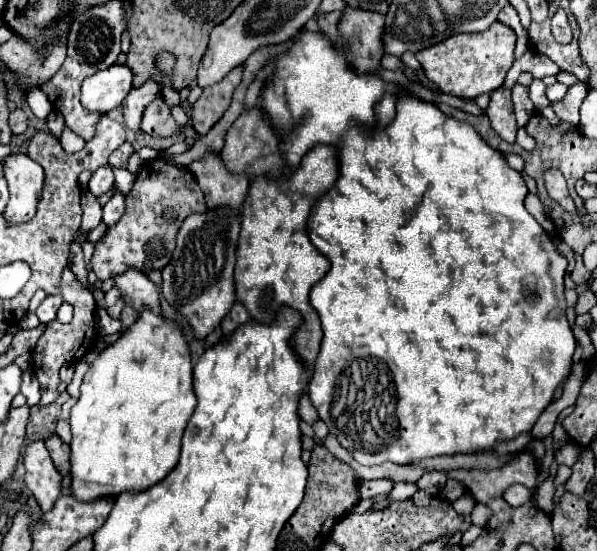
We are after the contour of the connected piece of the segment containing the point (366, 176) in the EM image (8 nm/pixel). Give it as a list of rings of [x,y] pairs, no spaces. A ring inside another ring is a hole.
[[[303,34],[287,54],[277,58],[273,86],[275,88],[269,90],[269,98],[265,98],[265,106],[269,106],[269,114],[273,114],[273,118],[287,128],[285,134],[293,134],[293,138],[289,138],[289,154],[285,154],[287,164],[291,168],[297,166],[301,156],[315,144],[337,144],[341,156],[339,180],[323,198],[319,198],[307,222],[311,242],[331,262],[325,278],[319,280],[311,290],[311,304],[321,316],[325,336],[321,342],[321,352],[315,360],[313,378],[309,382],[309,400],[317,408],[329,432],[363,466],[377,466],[381,462],[407,466],[435,456],[491,452],[499,442],[515,440],[519,434],[529,434],[537,418],[553,402],[555,390],[567,380],[577,342],[565,316],[567,302],[563,276],[567,270],[567,258],[559,254],[547,232],[543,232],[539,222],[525,210],[523,200],[527,196],[527,186],[521,174],[511,170],[505,158],[487,146],[487,142],[467,122],[453,120],[435,104],[415,100],[405,94],[399,96],[395,120],[383,130],[365,134],[355,124],[369,126],[369,104],[379,102],[387,90],[397,90],[397,86],[385,84],[381,78],[371,74],[353,74],[353,70],[349,70],[349,66],[345,66],[345,62],[333,54],[331,42],[319,34]]]

